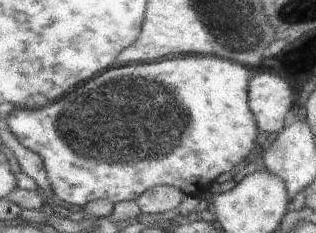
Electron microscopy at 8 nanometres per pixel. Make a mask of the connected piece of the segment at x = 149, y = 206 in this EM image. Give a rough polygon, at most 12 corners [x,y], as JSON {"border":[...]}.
{"border":[[156,186],[137,197],[138,212],[159,216],[187,195],[172,186]]}

